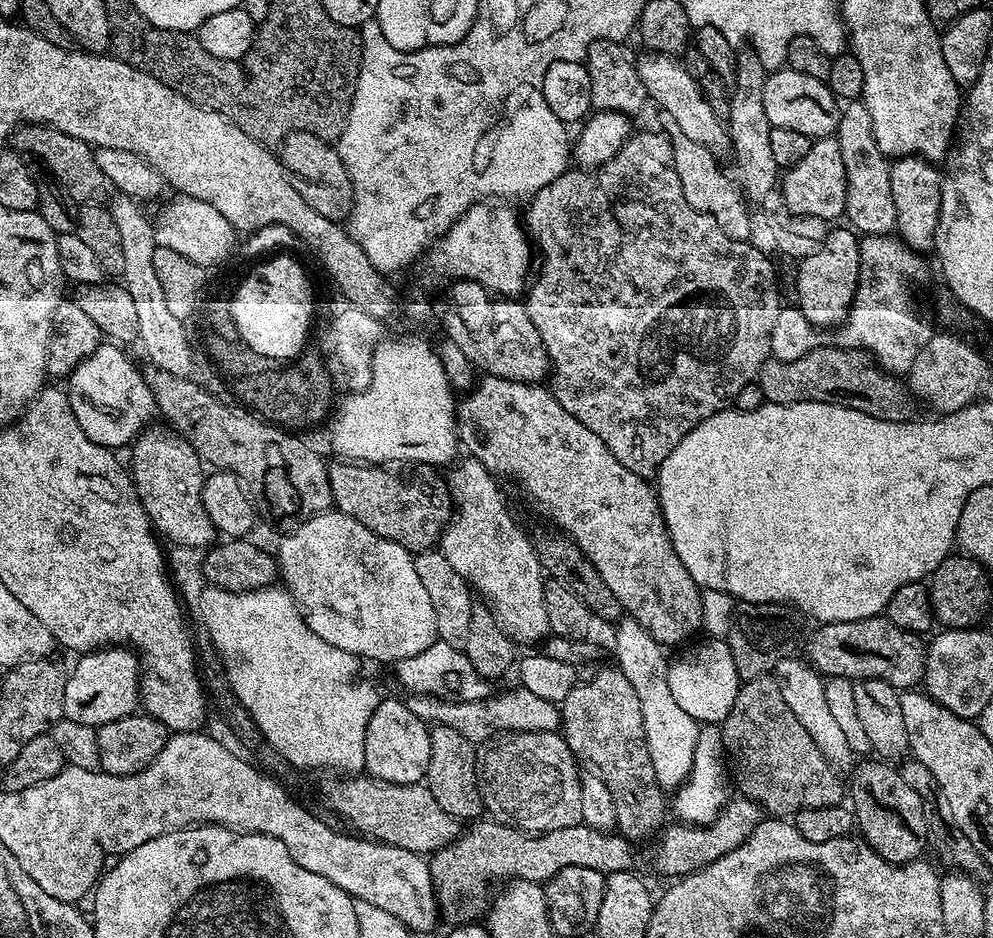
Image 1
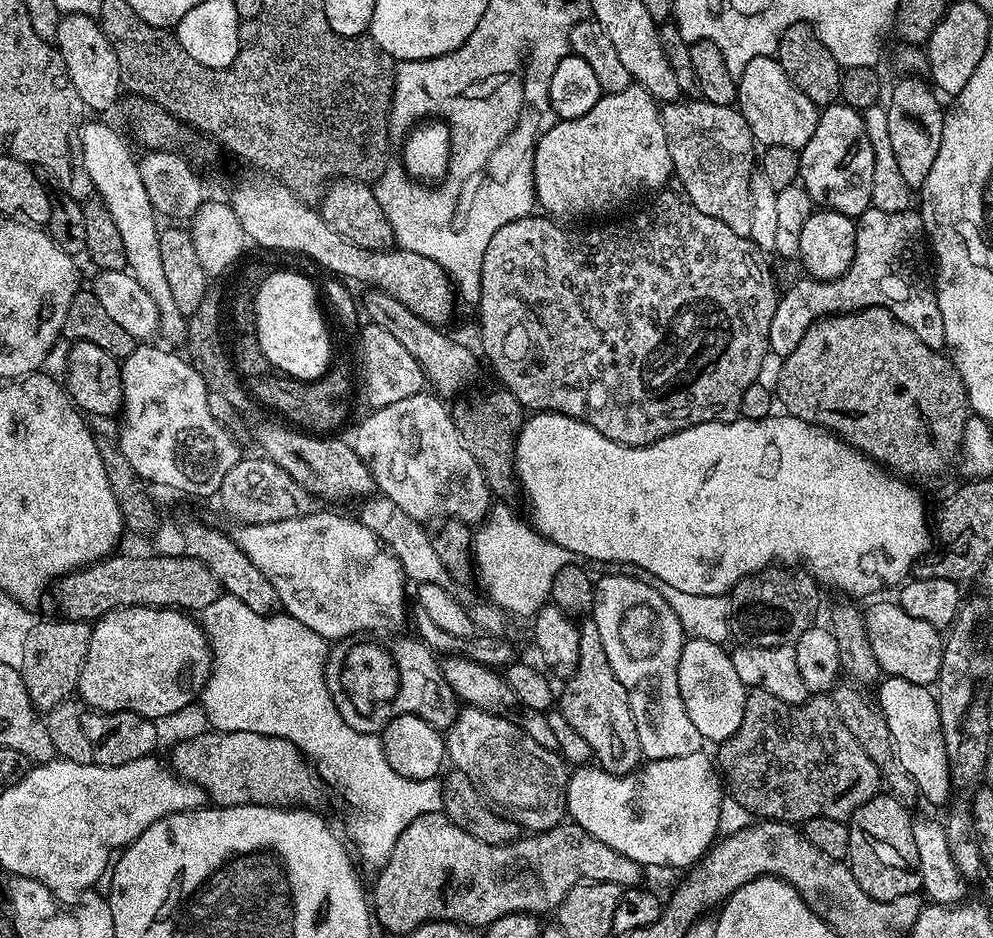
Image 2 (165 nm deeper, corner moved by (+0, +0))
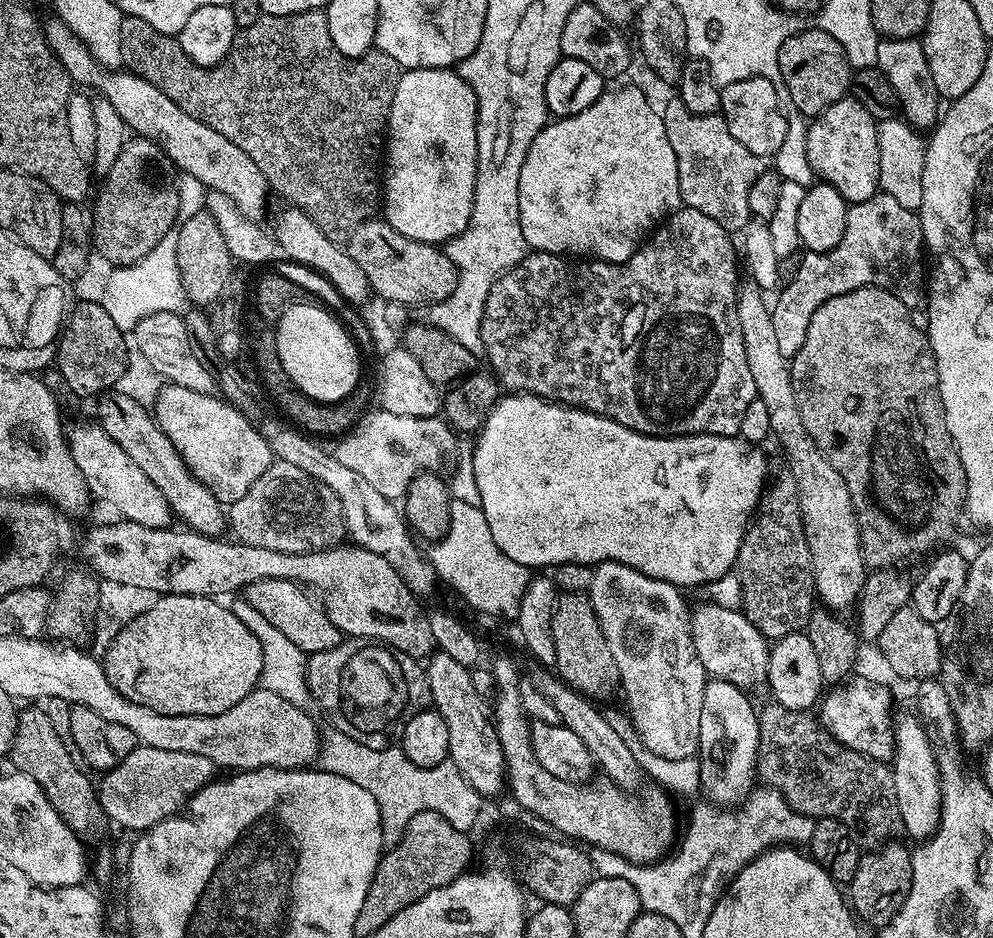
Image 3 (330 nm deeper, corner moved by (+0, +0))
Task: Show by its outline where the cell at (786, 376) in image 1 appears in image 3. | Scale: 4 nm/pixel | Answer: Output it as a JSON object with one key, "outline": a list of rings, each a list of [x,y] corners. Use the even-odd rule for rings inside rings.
{"outline":[[[859,288],[850,290],[846,294],[838,294],[822,302],[818,310],[814,310],[814,318],[810,318],[810,327],[806,330],[806,342],[802,342],[802,350],[798,350],[798,354],[791,356],[790,363],[794,394],[798,398],[798,414],[802,414],[802,424],[806,426],[806,434],[810,434],[812,441],[822,450],[830,466],[834,466],[834,470],[842,474],[852,495],[856,520],[860,523],[860,549],[864,555],[865,565],[872,570],[896,570],[904,566],[900,564],[914,559],[915,556],[927,557],[933,550],[939,549],[943,545],[940,543],[955,530],[956,523],[962,520],[964,499],[968,497],[966,474],[962,470],[958,450],[946,426],[944,403],[938,386],[936,355],[928,341],[927,331],[914,326],[907,306],[885,288]]]}

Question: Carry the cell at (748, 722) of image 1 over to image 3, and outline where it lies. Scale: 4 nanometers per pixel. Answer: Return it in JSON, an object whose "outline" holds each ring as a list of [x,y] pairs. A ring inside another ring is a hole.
{"outline":[[[768,702],[768,705],[758,712],[760,722],[760,733],[758,734],[758,754],[756,755],[756,766],[754,769],[755,775],[760,775],[759,783],[765,788],[773,788],[784,795],[784,801],[787,802],[796,812],[801,812],[803,816],[813,818],[834,818],[840,820],[843,824],[847,824],[852,829],[853,836],[856,837],[856,843],[864,850],[875,850],[889,842],[897,839],[896,835],[901,835],[902,825],[900,815],[898,814],[898,798],[894,798],[894,778],[892,777],[892,769],[883,760],[871,760],[869,756],[858,754],[854,750],[850,750],[846,746],[837,744],[831,736],[828,735],[825,729],[820,727],[819,719],[815,715],[808,712],[799,712],[798,710],[790,710],[783,708],[775,702]]]}

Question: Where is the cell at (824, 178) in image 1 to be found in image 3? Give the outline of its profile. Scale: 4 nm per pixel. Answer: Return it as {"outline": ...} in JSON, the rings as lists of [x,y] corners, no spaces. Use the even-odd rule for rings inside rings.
{"outline":[[[845,98],[815,117],[804,133],[806,156],[810,158],[813,173],[823,183],[834,186],[849,205],[866,202],[879,189],[877,123],[862,102]]]}

